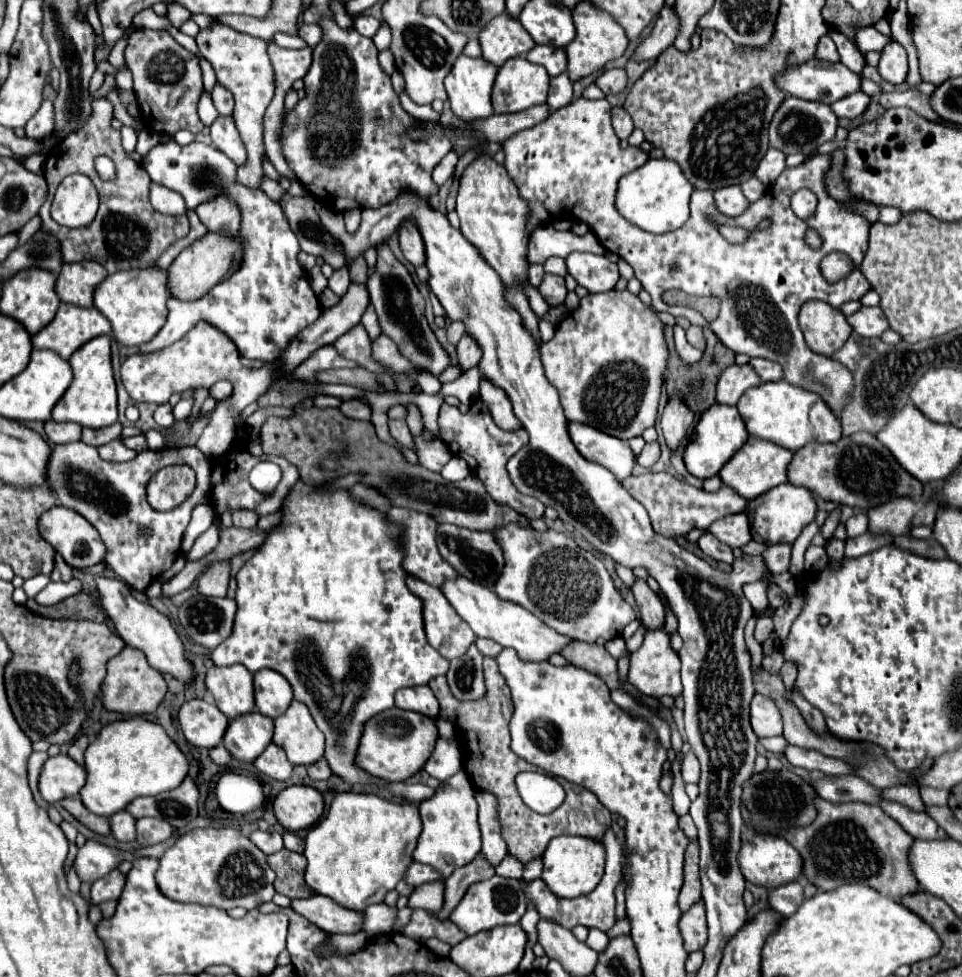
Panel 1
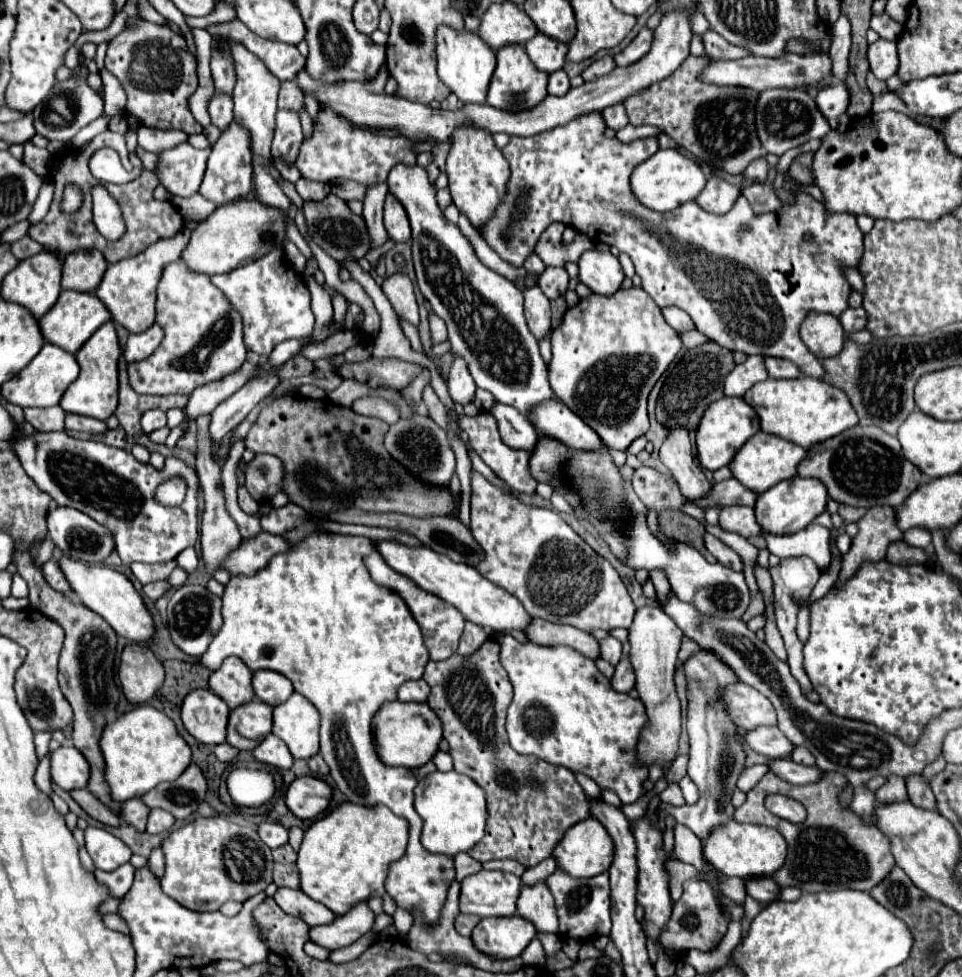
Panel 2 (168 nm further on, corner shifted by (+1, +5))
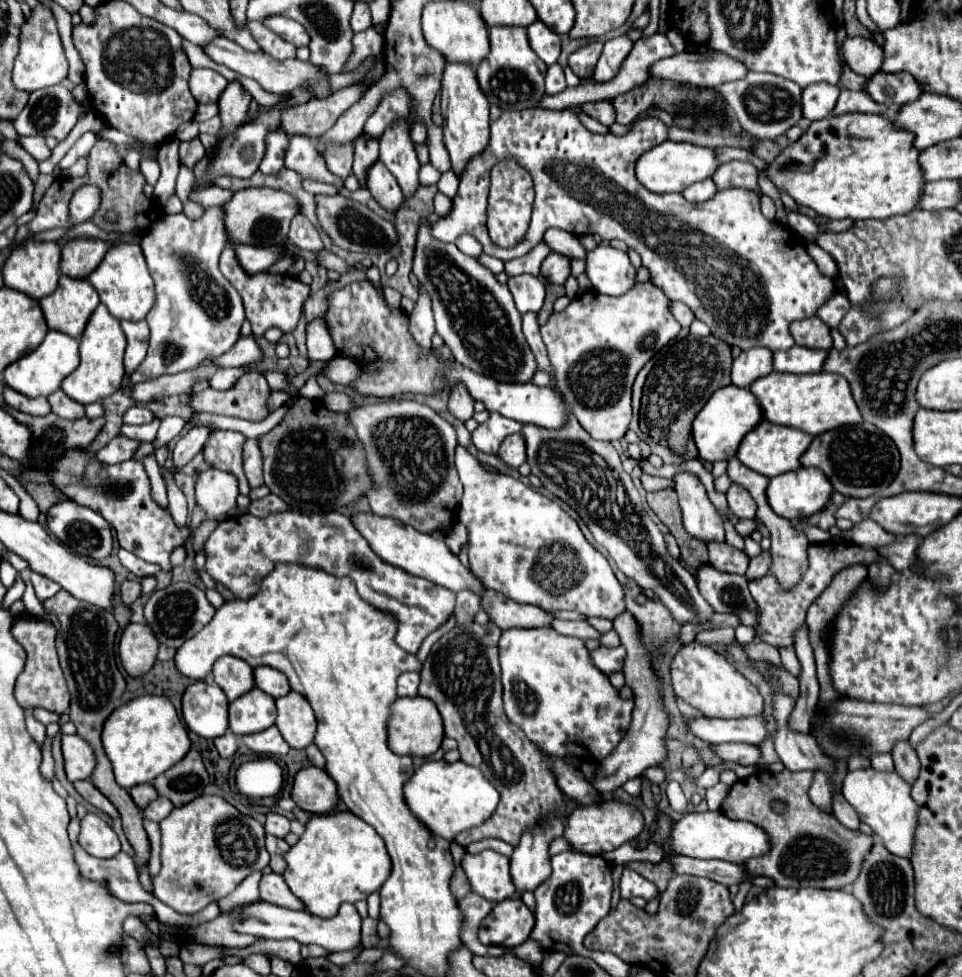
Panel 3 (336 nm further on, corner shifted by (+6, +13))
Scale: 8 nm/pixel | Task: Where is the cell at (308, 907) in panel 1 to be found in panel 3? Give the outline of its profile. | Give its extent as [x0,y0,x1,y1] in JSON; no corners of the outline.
[260,874,302,910]

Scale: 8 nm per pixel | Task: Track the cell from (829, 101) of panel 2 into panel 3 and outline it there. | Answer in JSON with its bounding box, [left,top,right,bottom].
[802,82,840,122]

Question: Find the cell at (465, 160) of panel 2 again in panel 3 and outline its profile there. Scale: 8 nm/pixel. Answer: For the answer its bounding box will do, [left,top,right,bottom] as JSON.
[440,62,488,176]

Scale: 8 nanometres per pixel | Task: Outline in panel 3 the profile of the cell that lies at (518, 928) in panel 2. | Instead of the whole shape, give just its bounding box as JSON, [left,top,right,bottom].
[478,898,534,946]

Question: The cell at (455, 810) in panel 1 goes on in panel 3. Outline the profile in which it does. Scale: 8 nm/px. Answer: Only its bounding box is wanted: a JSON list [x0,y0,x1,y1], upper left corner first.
[404,760,500,840]

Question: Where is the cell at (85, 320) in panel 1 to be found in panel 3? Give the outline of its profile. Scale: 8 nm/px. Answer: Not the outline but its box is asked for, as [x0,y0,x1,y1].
[40,276,100,338]

